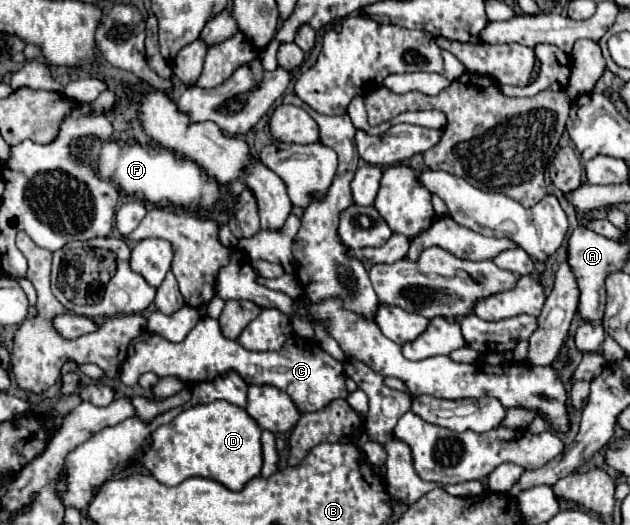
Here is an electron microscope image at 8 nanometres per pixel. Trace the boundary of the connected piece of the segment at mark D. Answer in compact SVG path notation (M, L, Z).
M227 401L195 405L151 433L153 445L141 457L141 465L145 465L163 485L179 485L189 477L207 477L231 491L241 491L261 473L261 431L263 429L255 425L255 419L245 409Z

